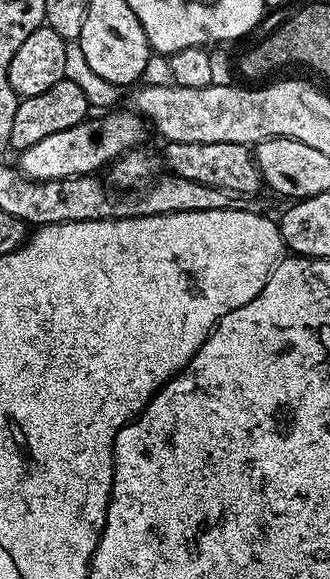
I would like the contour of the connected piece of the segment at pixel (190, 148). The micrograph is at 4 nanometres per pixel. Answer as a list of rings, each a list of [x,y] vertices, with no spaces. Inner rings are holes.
[[[167,141],[163,145],[164,164],[169,173],[182,178],[190,178],[190,182],[202,182],[202,186],[214,186],[223,192],[233,193],[241,198],[252,198],[257,195],[256,191],[261,191],[262,181],[260,171],[256,165],[256,157],[253,149],[246,144],[238,142],[174,142]]]

